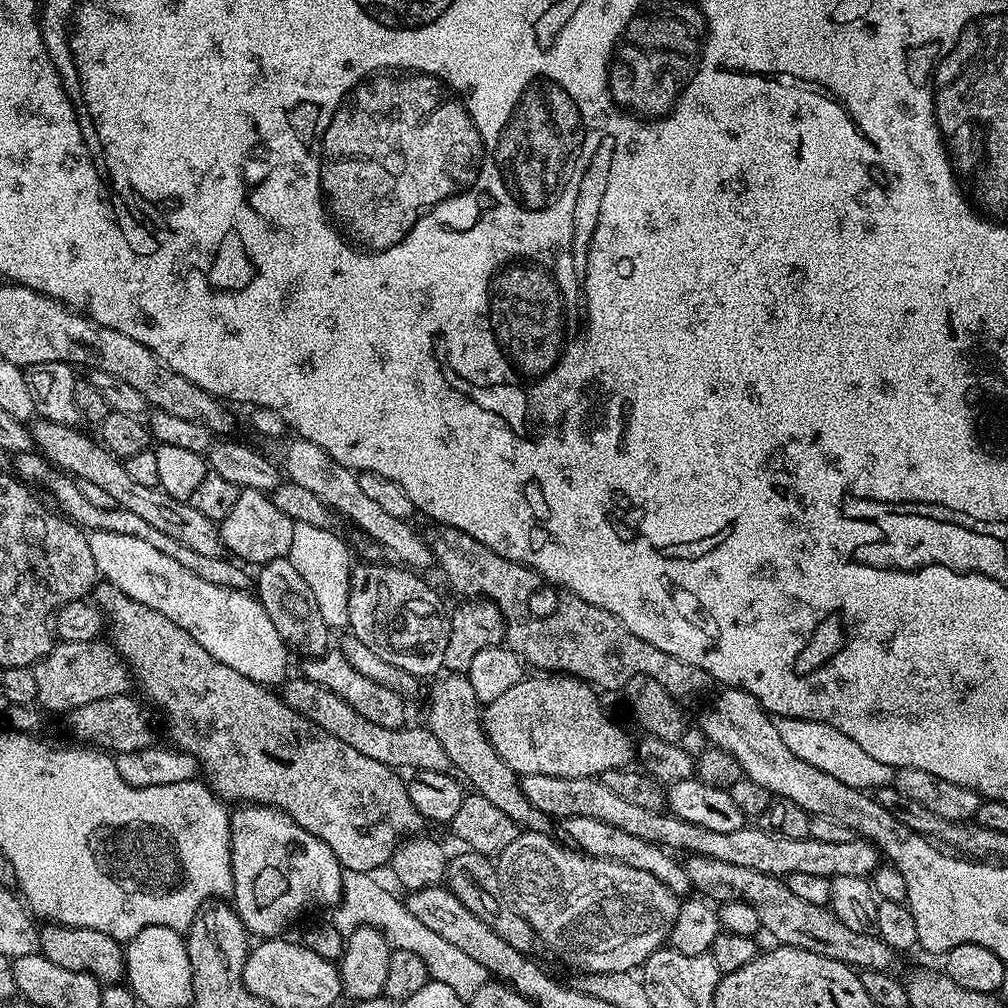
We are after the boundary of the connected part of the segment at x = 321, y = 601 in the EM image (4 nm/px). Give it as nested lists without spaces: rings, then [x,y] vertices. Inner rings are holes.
[[[294,524],[294,538],[290,541],[287,558],[298,573],[302,574],[302,579],[307,586],[310,586],[328,629],[342,628],[344,630],[348,628],[354,559],[352,560],[351,554],[348,553],[347,546],[334,533],[335,531],[329,528]]]

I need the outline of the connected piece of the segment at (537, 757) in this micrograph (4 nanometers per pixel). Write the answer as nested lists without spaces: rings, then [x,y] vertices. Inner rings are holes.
[[[536,674],[533,680],[523,678],[510,690],[492,702],[482,712],[484,733],[494,750],[521,777],[528,775],[554,775],[556,778],[599,777],[600,773],[615,768],[627,768],[632,760],[632,740],[608,720],[600,705],[597,689],[593,685],[564,674],[555,678],[550,674]]]

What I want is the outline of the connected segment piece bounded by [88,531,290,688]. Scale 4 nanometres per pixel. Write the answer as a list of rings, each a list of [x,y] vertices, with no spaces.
[[[110,531],[89,533],[97,573],[107,582],[182,627],[208,654],[255,684],[276,688],[289,677],[290,649],[255,595],[205,582],[145,539]]]

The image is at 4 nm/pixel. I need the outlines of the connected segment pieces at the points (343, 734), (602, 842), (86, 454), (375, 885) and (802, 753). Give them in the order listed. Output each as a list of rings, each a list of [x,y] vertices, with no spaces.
[[[303,678],[289,679],[283,685],[282,695],[290,707],[310,718],[310,722],[334,734],[334,738],[342,738],[346,746],[354,746],[354,750],[366,754],[366,758],[374,758],[374,762],[382,762],[390,769],[412,768],[411,770],[421,772],[448,772],[453,767],[452,759],[446,754],[442,742],[427,726],[405,726],[401,729],[377,726],[375,722],[370,722],[370,718],[358,714],[358,710],[354,710],[350,702],[342,702],[338,694],[326,690],[326,686],[318,686],[318,682],[310,682]]]
[[[570,817],[563,821],[562,826],[565,834],[573,840],[571,843],[583,852],[605,856],[607,860],[617,860],[626,866],[634,866],[634,870],[646,870],[646,874],[654,874],[654,878],[658,878],[658,882],[662,882],[662,886],[669,888],[678,898],[687,897],[693,891],[683,863],[679,859],[676,861],[677,857],[669,854],[659,844],[636,838],[633,834],[626,834],[607,822],[596,821],[590,817]]]
[[[43,418],[33,419],[30,424],[35,451],[59,471],[76,480],[96,483],[98,487],[107,490],[113,496],[117,508],[125,508],[138,514],[145,522],[150,522],[150,526],[155,526],[158,530],[162,530],[162,534],[174,538],[174,542],[182,542],[182,546],[190,546],[190,550],[198,550],[198,554],[206,554],[206,558],[225,555],[226,549],[224,543],[220,541],[217,521],[206,518],[189,501],[170,498],[166,490],[141,486],[139,482],[134,482],[134,478],[126,474],[126,466],[121,457],[108,451],[93,437],[92,441],[90,437],[79,432],[80,430],[71,424],[59,424]]]
[[[345,871],[344,894],[334,908],[334,923],[338,931],[347,934],[355,928],[376,928],[395,951],[410,950],[410,954],[418,954],[418,958],[426,962],[431,979],[446,982],[446,986],[450,986],[450,990],[454,990],[458,998],[466,1002],[471,1000],[483,984],[489,983],[490,973],[487,969],[474,958],[470,958],[470,954],[458,950],[458,946],[450,946],[450,942],[446,942],[446,938],[439,934],[434,934],[434,930],[422,926],[422,922],[418,922],[418,918],[410,914],[407,903],[401,897],[399,900],[394,893],[387,892],[376,878],[367,872]]]
[[[793,716],[779,717],[776,725],[778,734],[782,736],[782,742],[786,742],[790,754],[838,778],[838,782],[846,782],[846,786],[875,790],[893,783],[894,769],[890,765],[878,762],[878,758],[870,758],[870,754],[866,754],[866,750],[862,750],[862,746],[858,746],[854,738],[846,738],[846,734],[842,734],[842,730],[834,726],[817,720],[799,720]]]

